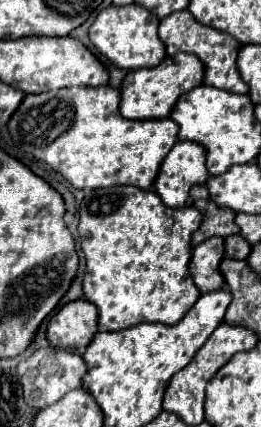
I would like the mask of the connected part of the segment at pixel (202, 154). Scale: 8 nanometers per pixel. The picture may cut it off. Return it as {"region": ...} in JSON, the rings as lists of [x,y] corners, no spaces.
{"region":[[[178,141],[172,147],[172,151],[166,155],[166,159],[162,161],[160,173],[154,181],[154,191],[160,195],[164,205],[180,209],[180,207],[192,205],[192,199],[188,195],[190,187],[202,185],[202,183],[206,183],[206,179],[208,179],[208,171],[206,171],[206,151],[204,151],[204,147],[198,147],[198,143]]]}

